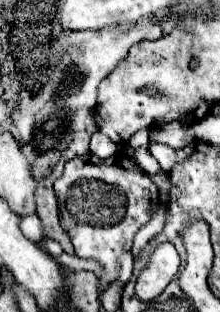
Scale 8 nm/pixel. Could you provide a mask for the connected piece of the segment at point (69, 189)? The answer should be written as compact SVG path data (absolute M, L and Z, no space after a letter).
M93 154L77 156L65 164L63 176L55 182L55 194L59 202L59 216L61 216L61 226L69 234L75 254L79 258L91 258L97 260L103 266L103 274L99 276L99 292L103 292L111 282L117 280L119 276L119 252L129 250L133 236L137 230L151 218L151 188L153 182L149 174L133 160L127 156L115 156L109 160L99 160Z

